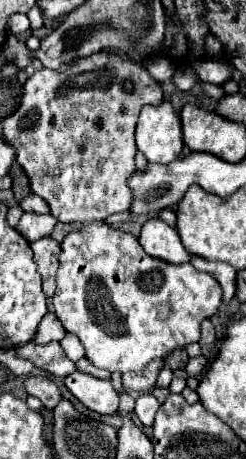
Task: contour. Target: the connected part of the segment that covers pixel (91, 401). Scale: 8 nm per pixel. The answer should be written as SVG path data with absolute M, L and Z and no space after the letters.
M75 371L65 377L65 385L85 407L101 415L117 413L119 409L119 393L113 389L111 381L103 381L93 375Z

